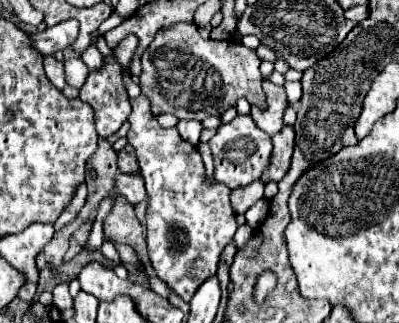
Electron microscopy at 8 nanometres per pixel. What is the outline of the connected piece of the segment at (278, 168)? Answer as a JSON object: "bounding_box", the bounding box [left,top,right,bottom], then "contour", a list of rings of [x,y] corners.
{"bounding_box":[259,127,293,183],"contour":[[[283,127],[275,137],[273,137],[273,153],[271,153],[271,163],[267,167],[267,171],[263,171],[263,175],[259,177],[261,183],[269,183],[269,181],[281,181],[283,175],[289,169],[291,163],[291,155],[293,155],[293,127]]]}

